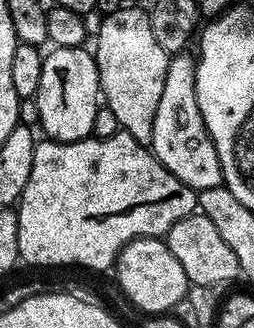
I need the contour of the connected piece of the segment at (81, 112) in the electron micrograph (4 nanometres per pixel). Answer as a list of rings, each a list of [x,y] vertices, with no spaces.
[[[84,47],[53,48],[42,63],[42,83],[34,98],[38,125],[44,128],[43,136],[53,141],[80,141],[93,136],[96,112],[102,106],[100,76],[96,58]]]

